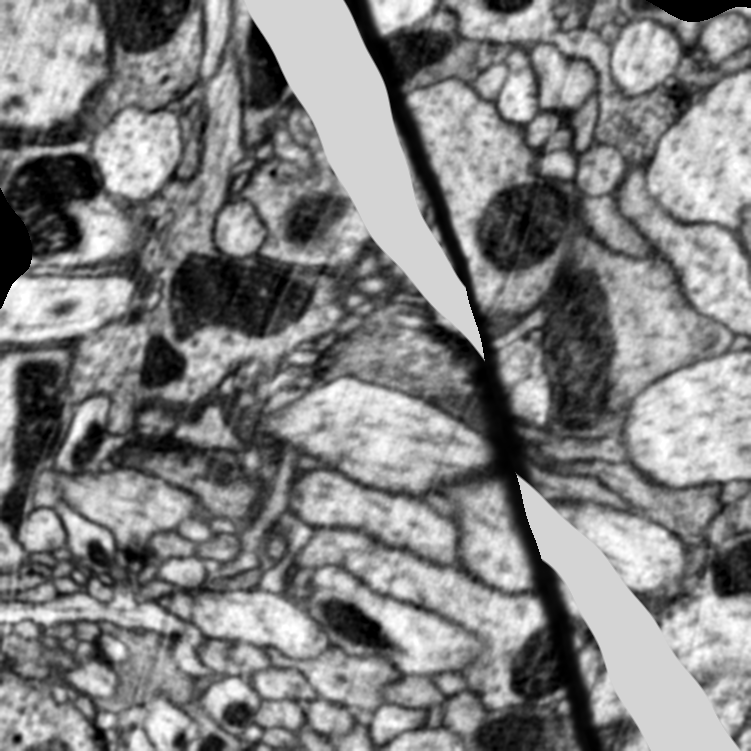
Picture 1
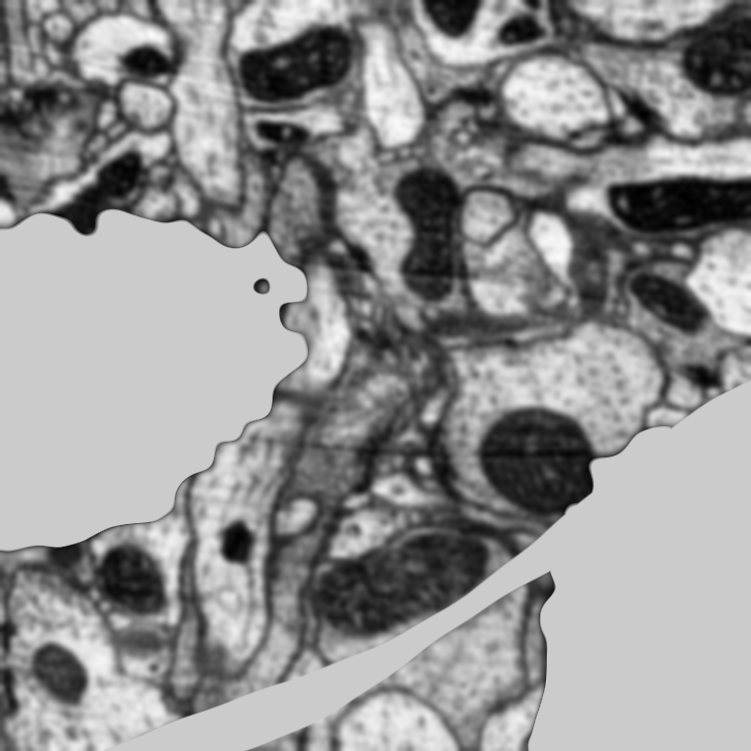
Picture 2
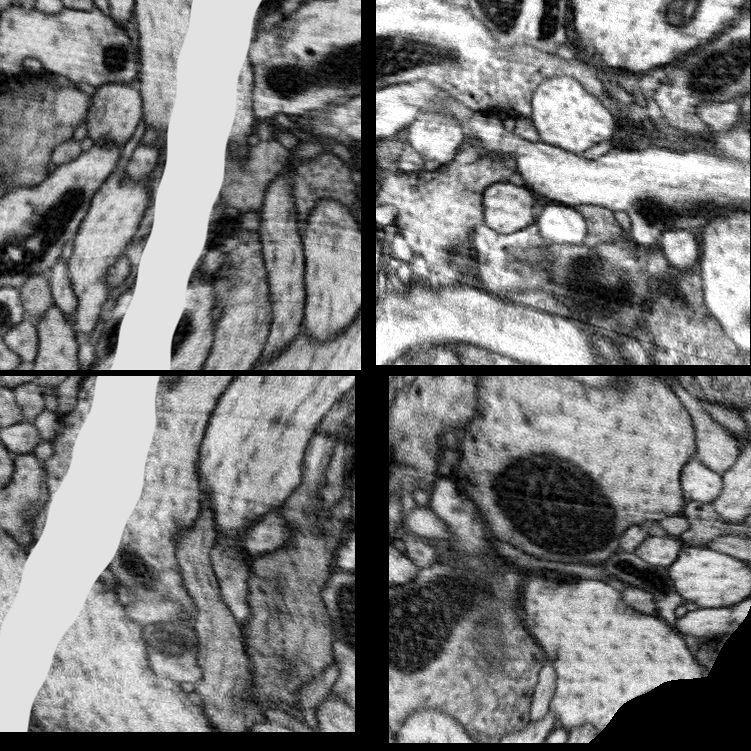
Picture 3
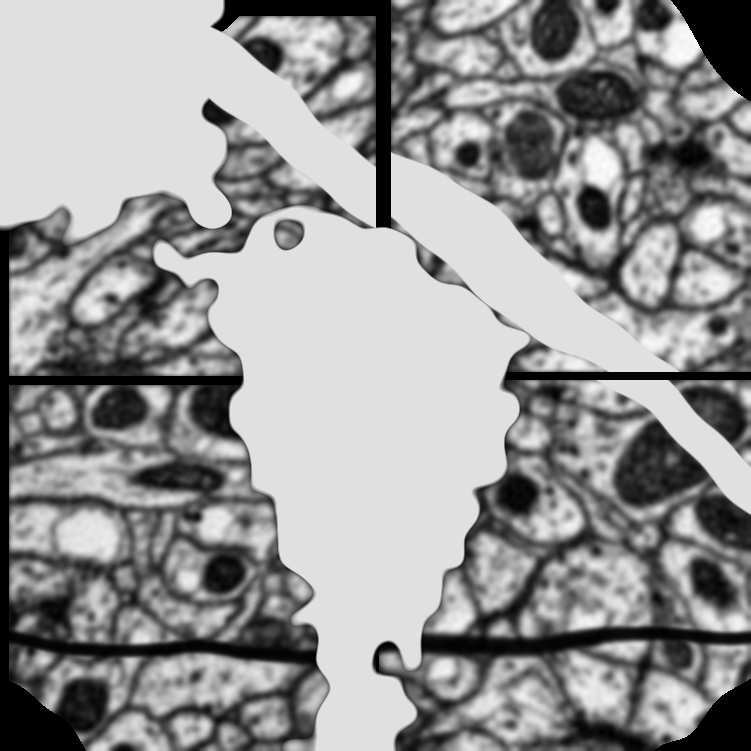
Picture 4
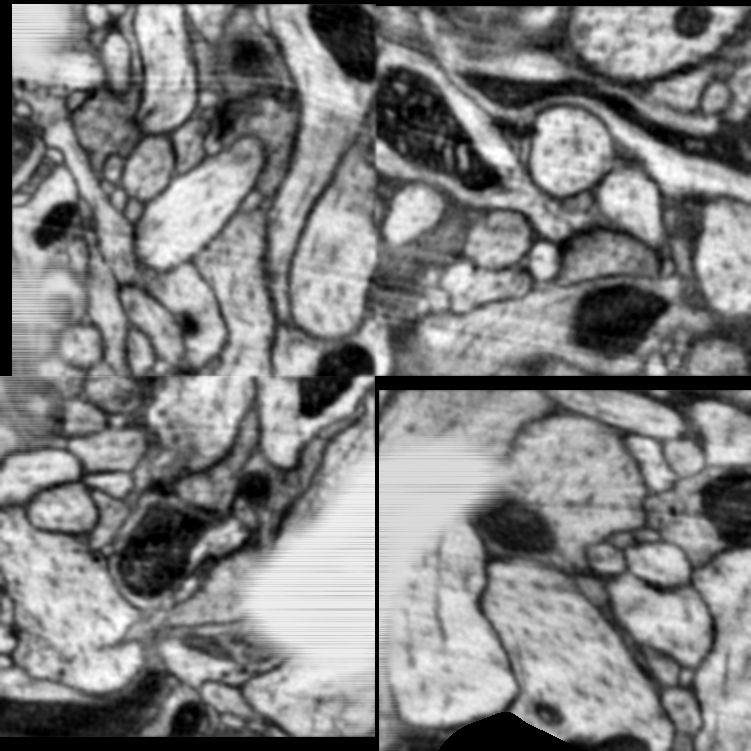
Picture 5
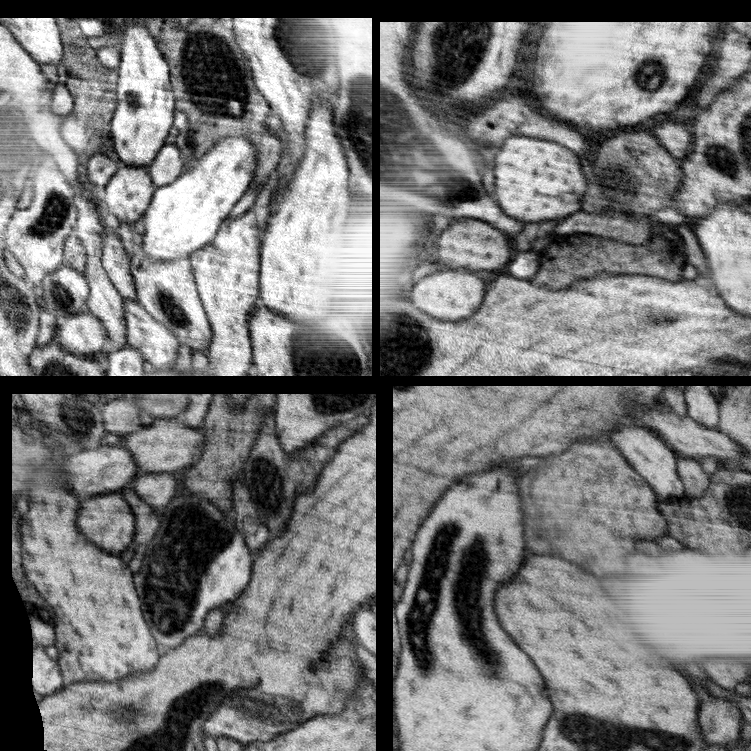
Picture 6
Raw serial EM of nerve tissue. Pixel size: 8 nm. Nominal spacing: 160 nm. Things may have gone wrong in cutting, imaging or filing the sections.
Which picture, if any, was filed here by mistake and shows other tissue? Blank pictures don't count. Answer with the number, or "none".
4

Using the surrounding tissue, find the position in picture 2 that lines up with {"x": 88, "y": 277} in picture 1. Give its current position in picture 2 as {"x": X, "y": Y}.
{"x": 414, "y": 70}

